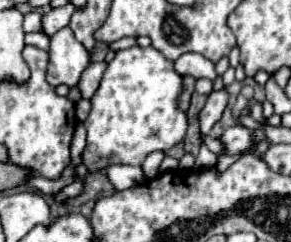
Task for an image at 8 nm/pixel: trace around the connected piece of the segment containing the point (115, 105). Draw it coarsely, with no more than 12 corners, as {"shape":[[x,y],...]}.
{"shape":[[118,51],[84,121],[90,173],[142,165],[188,129],[182,75]]}

